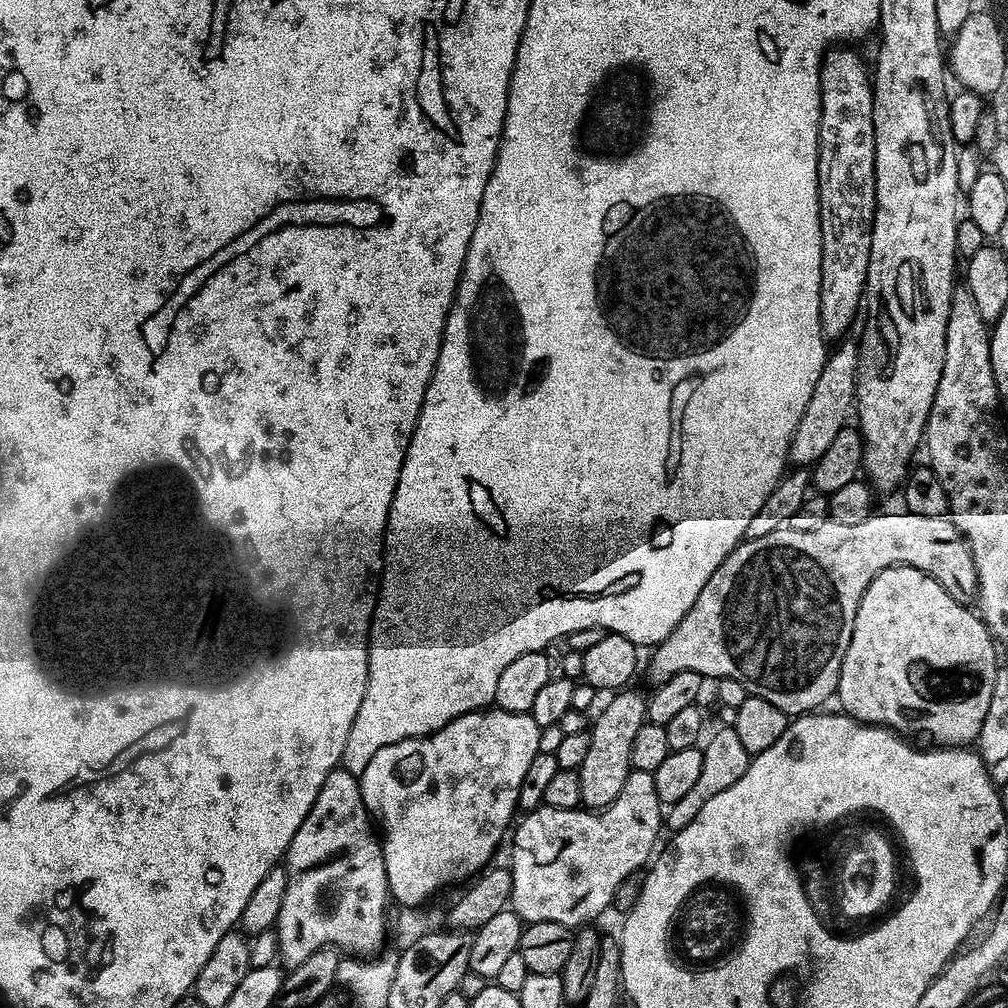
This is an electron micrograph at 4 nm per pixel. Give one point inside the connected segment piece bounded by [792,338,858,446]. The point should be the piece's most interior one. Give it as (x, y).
(833, 400)

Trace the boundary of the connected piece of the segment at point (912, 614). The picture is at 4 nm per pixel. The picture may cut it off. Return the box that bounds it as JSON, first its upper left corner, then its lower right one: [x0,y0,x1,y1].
[836,564,998,746]

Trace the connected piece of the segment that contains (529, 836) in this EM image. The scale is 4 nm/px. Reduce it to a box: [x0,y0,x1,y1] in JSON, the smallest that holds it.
[510,770,662,930]

